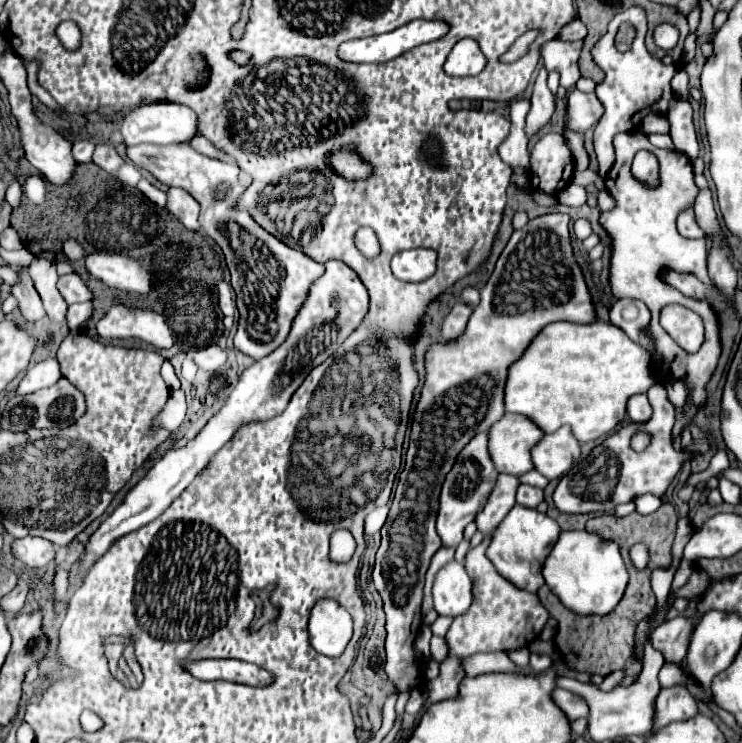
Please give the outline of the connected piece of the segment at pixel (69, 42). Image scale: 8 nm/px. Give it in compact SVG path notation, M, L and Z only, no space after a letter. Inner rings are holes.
M64 21L58 27L58 37L62 45L66 45L66 49L76 49L80 45L80 29L72 21Z

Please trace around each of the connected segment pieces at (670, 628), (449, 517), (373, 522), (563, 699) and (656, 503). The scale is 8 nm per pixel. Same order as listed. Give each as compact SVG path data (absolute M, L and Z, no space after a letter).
M678 615L674 619L664 621L652 637L652 645L664 655L670 663L680 663L686 655L690 637L694 629L694 619L686 615Z
M488 431L478 433L478 437L472 437L458 455L458 461L446 475L440 491L440 509L438 509L438 521L436 531L442 539L442 545L458 545L462 539L462 523L474 521L476 513L486 505L488 495L492 493L498 479L498 471L494 469L494 463L490 461L488 453Z
M388 505L386 507L378 507L374 509L368 517L366 517L366 523L364 523L364 533L366 535L374 535L382 529L382 525L386 523L386 517L388 517Z
M554 689L552 699L566 713L566 717L570 721L578 719L578 717L588 717L588 705L586 705L584 697L576 695L576 693L570 693L566 689Z
M648 493L648 495L638 497L634 503L636 503L636 511L638 511L640 515L650 515L650 513L654 513L654 511L662 505L662 499Z

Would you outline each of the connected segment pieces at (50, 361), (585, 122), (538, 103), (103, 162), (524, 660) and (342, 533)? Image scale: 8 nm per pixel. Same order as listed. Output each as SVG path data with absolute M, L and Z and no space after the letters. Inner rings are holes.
M48 357L40 363L36 363L34 367L30 367L24 375L24 379L20 381L16 393L18 395L28 395L28 393L34 393L34 391L40 391L44 387L50 387L54 385L58 379L62 377L60 373L60 365L54 357Z
M574 89L568 95L568 111L566 111L566 129L584 135L594 123L600 121L604 109L594 93L582 93Z
M540 69L536 85L534 85L534 93L532 93L532 107L526 115L526 137L534 137L542 127L546 127L550 123L550 117L554 113L554 97L550 93L550 89L546 87L546 69Z
M96 145L96 151L94 151L94 163L108 171L108 173L116 173L126 161L116 153L116 149L112 145Z
M522 647L522 649L516 649L516 651L510 651L508 653L508 657L518 665L518 667L528 667L528 657L530 657L530 651L526 649L526 647Z
M337 529L330 537L330 559L334 561L348 561L354 553L354 537L348 529Z

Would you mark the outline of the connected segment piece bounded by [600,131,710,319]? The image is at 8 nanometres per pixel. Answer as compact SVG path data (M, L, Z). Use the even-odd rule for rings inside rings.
M638 131L616 135L614 149L616 149L616 163L606 175L606 189L616 199L616 207L608 213L602 213L600 217L600 223L610 233L612 245L614 245L612 267L610 267L612 293L618 299L632 297L632 289L634 285L638 285L638 289L644 289L644 295L664 295L664 299L656 301L652 319L656 319L658 311L670 303L680 303L684 307L690 307L694 301L684 297L680 291L674 291L668 283L664 283L664 273L666 271L692 273L704 283L710 281L707 269L707 239L684 239L676 231L678 213L682 213L682 209L694 207L696 195L700 191L694 183L692 161L680 151L666 151L666 149L654 147L648 141L648 137ZM640 149L648 149L656 153L660 161L660 187L658 189L652 189L652 191L646 189L630 173L634 153Z

